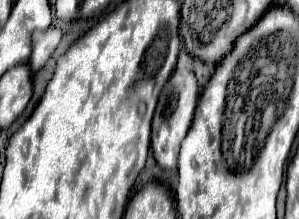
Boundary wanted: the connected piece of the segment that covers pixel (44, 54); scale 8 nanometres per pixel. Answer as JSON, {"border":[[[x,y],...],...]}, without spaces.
{"border":[[[49,26],[45,32],[37,32],[33,38],[33,54],[29,58],[31,70],[37,72],[43,68],[43,64],[51,58],[57,44],[61,40],[61,30],[55,26]]]}

